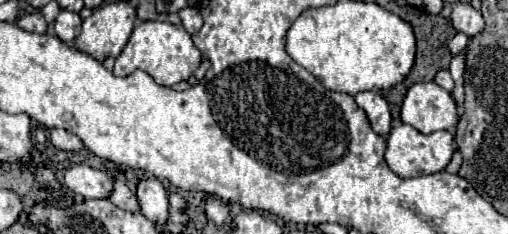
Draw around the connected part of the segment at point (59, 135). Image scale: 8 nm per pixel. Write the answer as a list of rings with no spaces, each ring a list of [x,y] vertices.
[[[56,128],[50,130],[50,142],[58,150],[66,150],[66,152],[78,152],[78,150],[84,148],[82,140],[76,134],[68,132],[68,130],[56,130]]]

